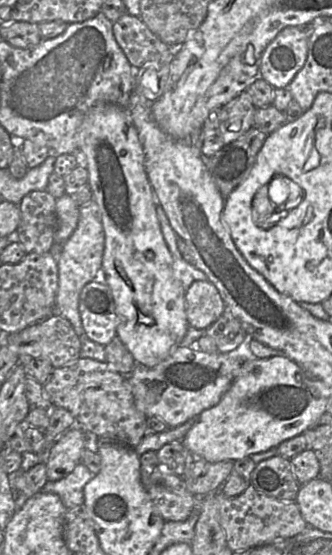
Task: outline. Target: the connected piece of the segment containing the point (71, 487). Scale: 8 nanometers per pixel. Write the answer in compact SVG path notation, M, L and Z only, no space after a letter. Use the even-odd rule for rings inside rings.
M79 463L66 477L47 481L40 492L58 495L69 510L84 504L84 487L95 476L83 463Z

